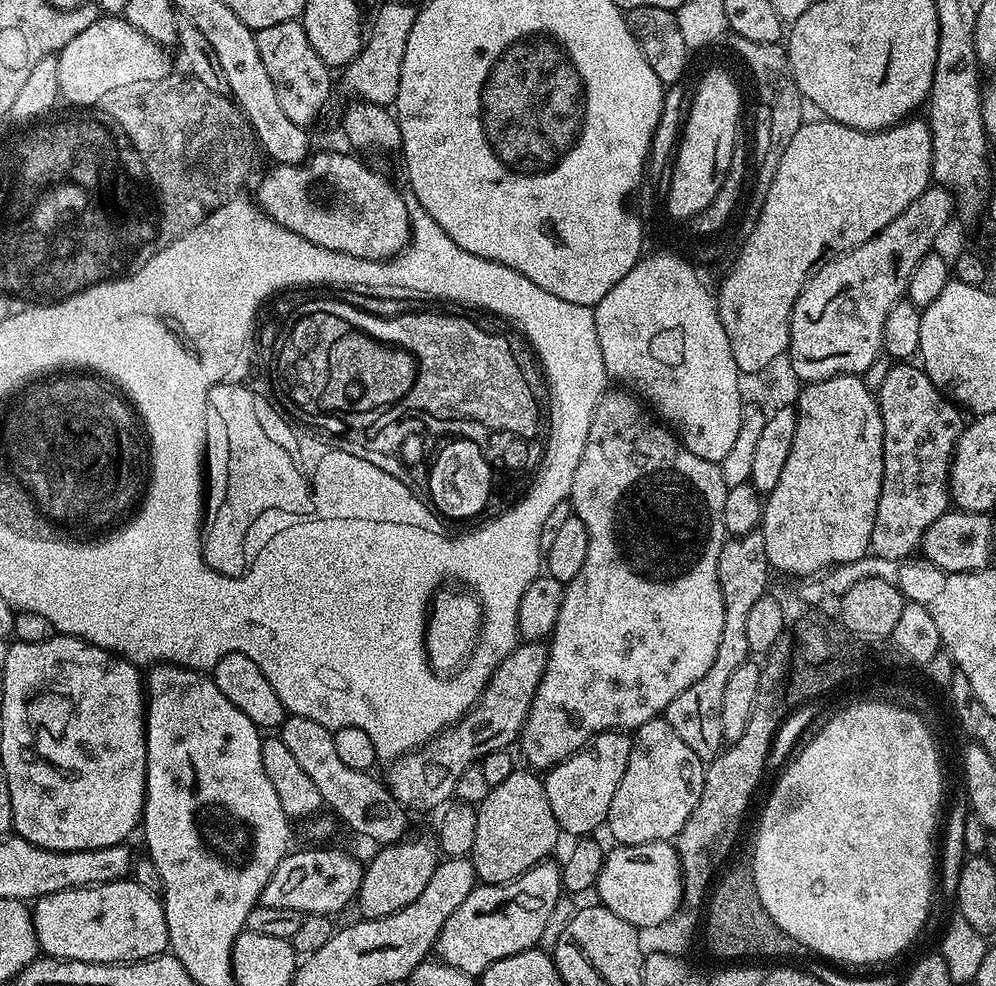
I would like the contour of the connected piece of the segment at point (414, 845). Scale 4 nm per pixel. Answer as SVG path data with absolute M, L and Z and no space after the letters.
M405 838L397 844L386 844L379 849L380 852L372 861L364 864L364 877L356 895L355 903L360 904L359 915L365 920L386 918L402 906L410 906L422 890L426 890L426 882L434 875L436 865L442 859L442 853L431 839L412 840Z

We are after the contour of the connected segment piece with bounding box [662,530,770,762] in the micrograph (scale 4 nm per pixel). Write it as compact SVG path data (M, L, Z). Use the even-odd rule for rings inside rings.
M747 532L741 536L725 539L722 554L718 554L718 582L722 590L722 638L718 638L718 654L714 654L714 663L710 670L702 674L662 714L664 721L698 754L698 758L711 762L720 755L725 747L724 727L722 726L722 697L726 691L726 682L738 670L738 666L749 663L750 653L746 642L746 622L754 602L769 591L768 572L770 565L766 558L766 542L763 532Z

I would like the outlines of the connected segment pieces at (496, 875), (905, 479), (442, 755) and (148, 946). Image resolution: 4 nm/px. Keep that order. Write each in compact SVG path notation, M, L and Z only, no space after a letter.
M517 767L498 786L488 789L486 798L475 805L478 826L470 859L476 879L482 884L505 884L526 874L535 864L553 855L556 843L562 839L554 810L546 798L544 781L535 771Z
M896 362L889 367L886 378L878 385L878 403L884 431L884 465L870 552L873 557L899 562L909 559L915 553L912 551L921 547L928 527L949 511L952 457L956 455L956 439L964 432L966 420L960 417L961 409L936 388L923 368L912 362Z
M524 642L508 654L494 670L480 699L459 722L387 765L386 783L392 797L413 813L447 805L453 799L458 777L470 765L483 760L486 754L503 752L517 743L547 661L548 645L544 642Z
M131 878L44 896L35 901L32 921L40 952L54 960L131 964L169 951L161 897Z

